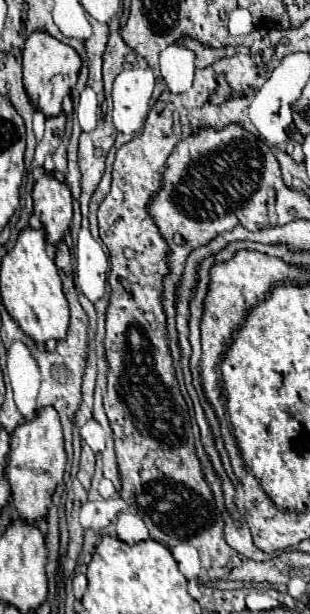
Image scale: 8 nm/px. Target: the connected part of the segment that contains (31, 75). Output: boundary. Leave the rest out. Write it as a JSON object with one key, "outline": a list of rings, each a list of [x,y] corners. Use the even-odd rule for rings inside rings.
{"outline":[[[35,31],[29,35],[23,49],[23,85],[31,105],[39,109],[45,117],[57,117],[63,111],[63,99],[75,87],[79,69],[81,59],[73,47],[59,43],[45,31]]]}

